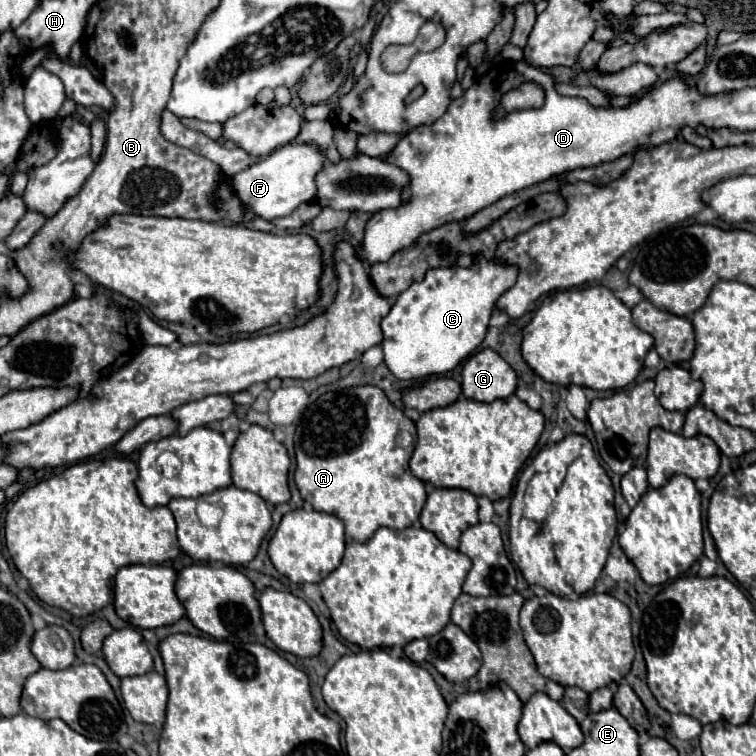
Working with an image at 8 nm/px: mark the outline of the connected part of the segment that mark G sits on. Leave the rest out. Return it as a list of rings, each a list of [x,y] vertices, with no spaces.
[[[492,349],[474,353],[462,367],[462,393],[472,401],[496,401],[514,395],[518,377]]]

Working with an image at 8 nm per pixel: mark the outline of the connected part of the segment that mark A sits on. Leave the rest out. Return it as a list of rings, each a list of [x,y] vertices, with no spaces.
[[[348,387],[336,393],[320,395],[304,413],[294,435],[298,465],[294,481],[300,495],[316,511],[336,515],[344,521],[346,535],[358,543],[366,543],[378,527],[404,529],[418,521],[426,503],[424,483],[412,477],[408,461],[416,447],[416,427],[400,409],[396,409],[380,387]]]

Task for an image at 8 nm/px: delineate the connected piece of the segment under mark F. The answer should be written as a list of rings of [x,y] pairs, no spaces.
[[[284,145],[262,161],[226,179],[246,209],[252,209],[256,217],[272,221],[276,217],[290,215],[298,205],[308,203],[316,197],[314,175],[322,169],[322,165],[324,157],[314,145]]]

